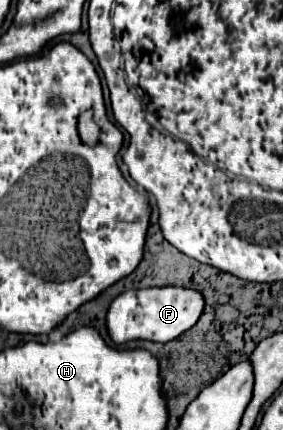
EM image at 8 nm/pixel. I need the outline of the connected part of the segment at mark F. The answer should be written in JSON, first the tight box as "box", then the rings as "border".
{"box":[106,287,204,343],"border":[[[148,287],[148,289],[130,289],[118,295],[106,317],[108,333],[114,343],[128,343],[132,339],[150,339],[158,343],[168,343],[196,325],[204,311],[204,297],[196,289],[186,287]]]}

